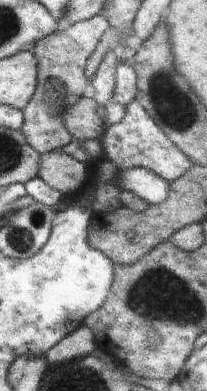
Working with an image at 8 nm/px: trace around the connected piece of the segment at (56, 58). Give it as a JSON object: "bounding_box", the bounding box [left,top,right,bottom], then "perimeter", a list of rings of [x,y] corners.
{"bounding_box":[20,16,110,155],"perimeter":[[[93,16],[71,24],[66,30],[57,29],[39,40],[31,51],[38,61],[38,80],[35,95],[22,109],[24,122],[20,130],[26,142],[41,155],[59,150],[73,140],[65,127],[64,113],[83,97],[83,90],[90,82],[86,76],[86,63],[109,27],[110,21],[105,16]]]}

